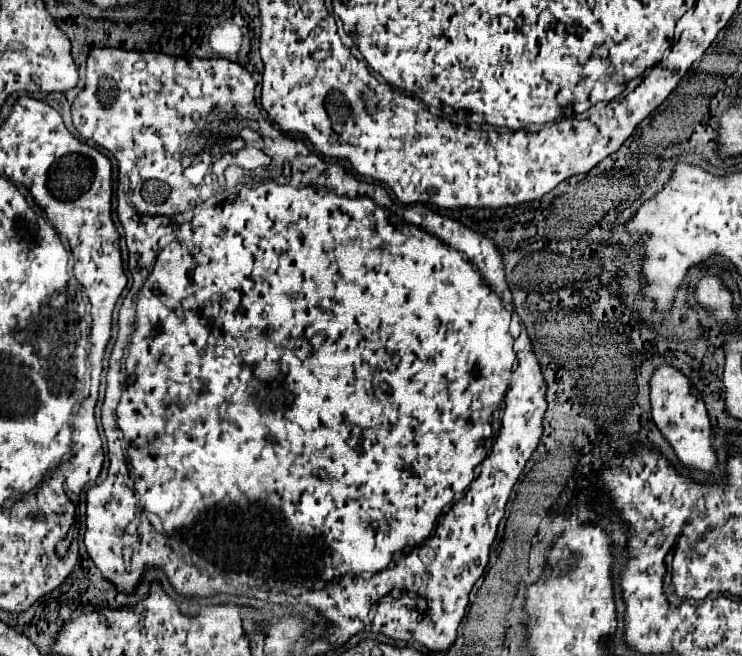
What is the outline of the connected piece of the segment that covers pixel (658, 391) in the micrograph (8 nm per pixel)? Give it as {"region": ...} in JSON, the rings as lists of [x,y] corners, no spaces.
{"region":[[[669,365],[659,367],[651,377],[651,407],[653,407],[653,423],[673,447],[679,463],[709,475],[711,469],[717,467],[719,459],[711,443],[713,431],[711,431],[705,403],[695,395],[691,381],[675,367]]]}

